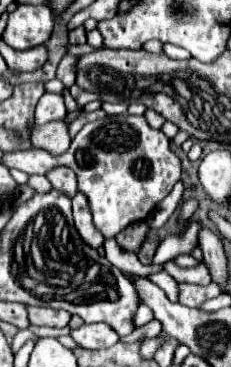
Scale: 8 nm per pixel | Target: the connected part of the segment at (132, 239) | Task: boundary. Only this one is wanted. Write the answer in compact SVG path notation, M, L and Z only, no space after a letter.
M145 220L138 221L120 231L120 237L116 237L116 241L122 249L137 253L149 231L150 228Z

